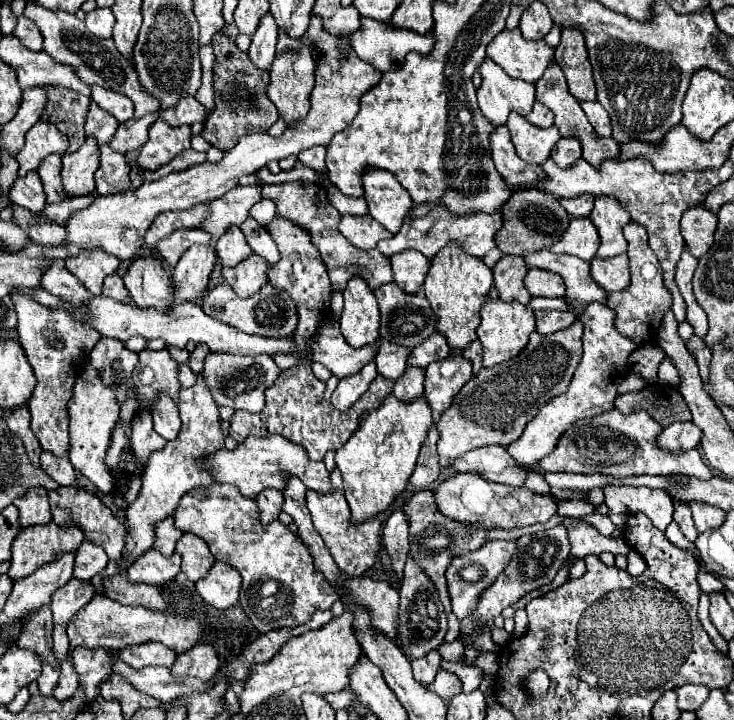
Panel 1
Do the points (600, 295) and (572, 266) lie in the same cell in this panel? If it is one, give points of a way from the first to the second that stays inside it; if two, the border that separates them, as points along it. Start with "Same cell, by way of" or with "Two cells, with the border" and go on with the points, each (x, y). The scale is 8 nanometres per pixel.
Same cell, by way of (585, 292)

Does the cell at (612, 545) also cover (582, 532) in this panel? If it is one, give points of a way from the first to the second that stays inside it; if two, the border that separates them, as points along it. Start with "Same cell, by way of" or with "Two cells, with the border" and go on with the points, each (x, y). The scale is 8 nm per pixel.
Same cell, by way of (594, 545)

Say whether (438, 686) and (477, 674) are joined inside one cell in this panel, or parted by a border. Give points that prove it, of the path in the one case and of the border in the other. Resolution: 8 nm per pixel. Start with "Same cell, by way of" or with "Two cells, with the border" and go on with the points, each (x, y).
Two cells, with the border (440, 669), (453, 672), (453, 674), (456, 674), (461, 679), (461, 682), (463, 683), (462, 692)

